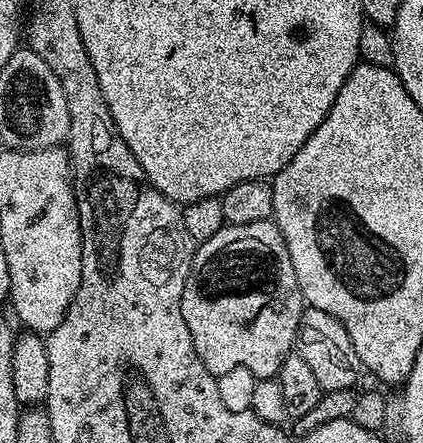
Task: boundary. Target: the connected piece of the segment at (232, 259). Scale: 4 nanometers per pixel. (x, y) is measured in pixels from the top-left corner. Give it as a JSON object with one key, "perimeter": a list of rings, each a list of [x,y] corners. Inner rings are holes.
{"perimeter":[[[274,219],[262,220],[261,222],[249,222],[245,226],[233,226],[224,224],[213,238],[202,241],[195,249],[195,257],[191,263],[191,273],[185,282],[185,294],[181,298],[181,314],[185,318],[185,326],[189,326],[189,334],[193,338],[193,346],[205,362],[205,370],[209,370],[216,378],[223,378],[226,372],[231,372],[234,368],[248,368],[255,378],[271,378],[279,371],[283,365],[283,359],[292,355],[295,348],[295,337],[299,335],[299,323],[301,314],[305,307],[305,301],[301,290],[297,286],[297,274],[293,274],[293,262],[289,258],[289,250],[285,246],[285,238],[281,230],[275,224]]]}

